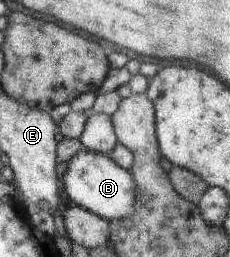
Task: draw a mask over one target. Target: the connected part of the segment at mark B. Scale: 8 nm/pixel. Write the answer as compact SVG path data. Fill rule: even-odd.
M81 148L79 154L75 154L67 162L63 184L70 203L79 205L109 221L129 218L135 213L137 188L135 188L134 175L126 168L120 167L107 154L97 154L97 152Z

